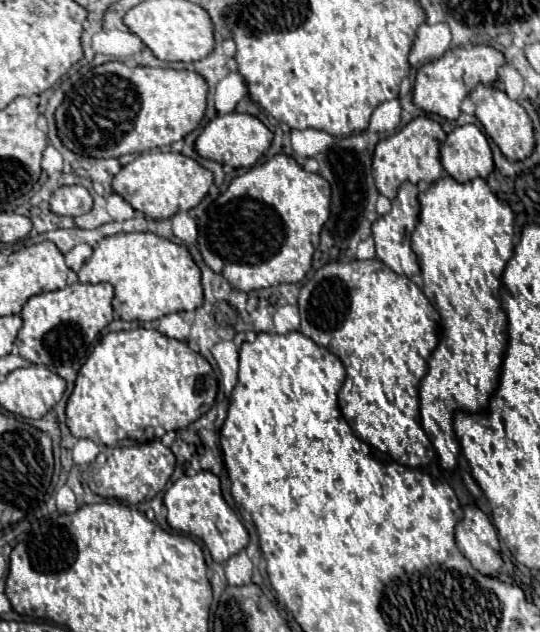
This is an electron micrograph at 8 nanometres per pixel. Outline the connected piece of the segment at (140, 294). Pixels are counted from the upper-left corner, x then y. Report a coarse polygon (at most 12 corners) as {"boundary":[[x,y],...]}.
{"boundary":[[149,232],[101,240],[81,284],[113,286],[121,320],[203,304],[185,246]]}

